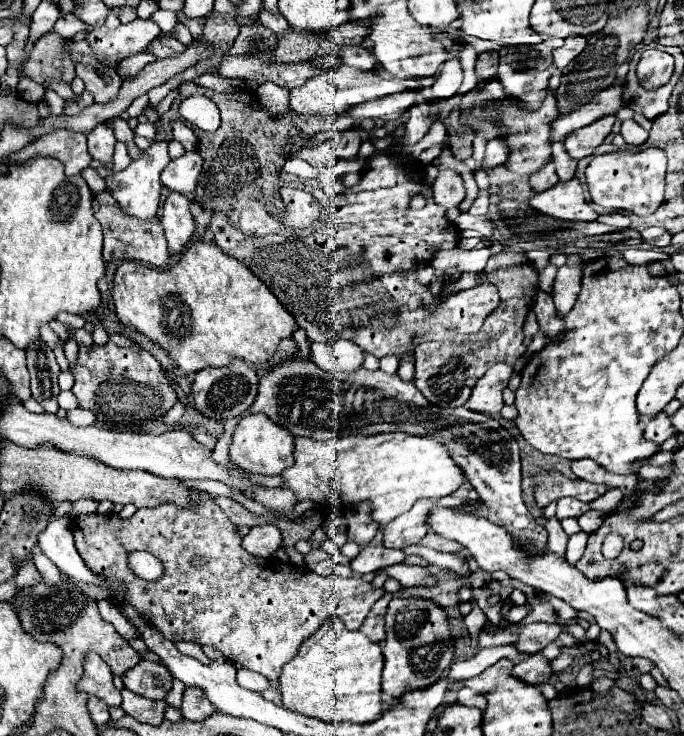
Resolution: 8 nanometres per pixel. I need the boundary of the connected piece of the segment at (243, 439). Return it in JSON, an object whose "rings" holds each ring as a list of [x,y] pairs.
{"rings":[[[246,411],[242,419],[238,421],[232,443],[230,443],[230,461],[248,473],[260,473],[260,475],[280,475],[282,469],[290,467],[294,463],[292,447],[294,447],[294,435],[286,431],[284,427],[278,427],[270,417],[264,413],[250,413]]]}

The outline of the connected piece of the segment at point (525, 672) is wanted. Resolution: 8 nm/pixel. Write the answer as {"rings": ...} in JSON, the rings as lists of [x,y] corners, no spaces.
{"rings":[[[534,653],[514,667],[514,675],[526,679],[532,685],[546,683],[552,677],[552,667],[550,667],[550,661],[542,653]]]}

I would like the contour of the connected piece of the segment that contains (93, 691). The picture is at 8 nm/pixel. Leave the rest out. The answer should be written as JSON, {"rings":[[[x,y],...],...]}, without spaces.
{"rings":[[[96,653],[86,657],[84,675],[82,675],[80,683],[78,683],[78,689],[88,693],[88,695],[98,695],[108,705],[116,705],[118,707],[122,703],[122,695],[112,683],[110,667]]]}

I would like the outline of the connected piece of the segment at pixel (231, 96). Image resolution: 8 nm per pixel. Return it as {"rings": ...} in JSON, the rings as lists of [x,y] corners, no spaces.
{"rings":[[[192,81],[180,85],[180,93],[174,99],[172,107],[154,123],[156,125],[156,139],[170,141],[170,121],[182,119],[178,115],[178,105],[190,97],[190,95],[206,95],[212,99],[222,117],[222,125],[208,133],[198,127],[194,127],[198,137],[198,153],[204,157],[202,175],[196,187],[196,203],[204,209],[212,211],[226,211],[228,219],[234,227],[238,227],[246,235],[270,235],[270,233],[282,233],[290,235],[292,229],[284,229],[278,219],[272,215],[280,213],[282,201],[280,201],[280,187],[284,185],[278,177],[282,165],[286,163],[290,151],[298,151],[306,139],[320,131],[332,130],[334,119],[331,116],[319,117],[316,115],[302,115],[302,113],[284,113],[284,115],[270,115],[268,109],[260,105],[260,99],[252,87],[244,87],[234,93],[216,93],[212,89],[200,87]]]}

